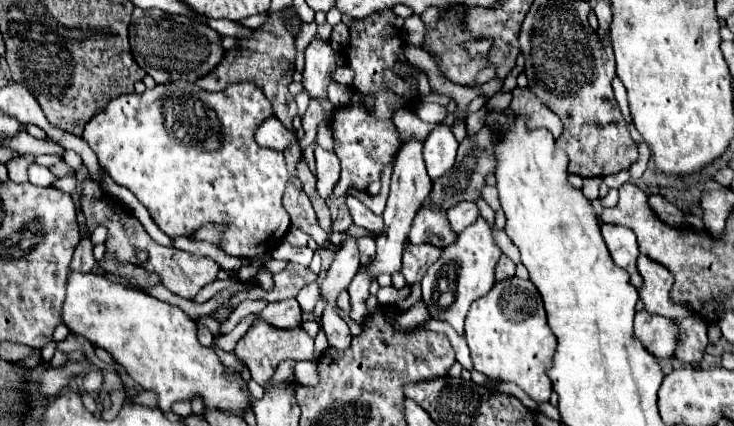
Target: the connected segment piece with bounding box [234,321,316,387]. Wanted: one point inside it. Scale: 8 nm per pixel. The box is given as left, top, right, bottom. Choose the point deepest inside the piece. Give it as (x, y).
(263, 347)

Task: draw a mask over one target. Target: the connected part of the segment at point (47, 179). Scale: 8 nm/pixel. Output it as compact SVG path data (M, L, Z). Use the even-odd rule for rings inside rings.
M32 165L32 173L28 173L30 177L30 183L34 185L40 185L40 187L52 187L60 177L56 177L48 167L42 167L42 165Z

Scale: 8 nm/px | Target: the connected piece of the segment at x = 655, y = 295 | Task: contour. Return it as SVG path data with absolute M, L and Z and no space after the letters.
M640 255L638 257L638 273L644 279L644 285L640 287L640 299L644 301L644 309L648 313L656 313L656 315L664 315L670 319L686 319L692 317L694 311L684 305L684 303L676 303L670 297L670 289L674 283L672 273L658 265L656 261L652 261L650 257Z

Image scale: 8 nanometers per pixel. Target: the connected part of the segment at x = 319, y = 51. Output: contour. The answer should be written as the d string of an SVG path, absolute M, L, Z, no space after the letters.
M312 39L304 51L306 55L306 67L304 67L304 87L308 89L310 97L316 97L322 101L326 115L336 109L328 99L326 99L326 89L332 83L332 73L336 69L336 57L330 41L326 39Z

